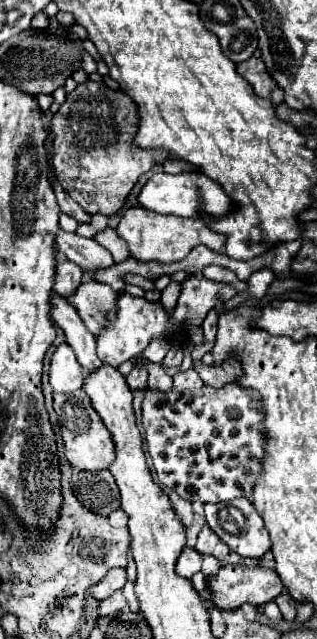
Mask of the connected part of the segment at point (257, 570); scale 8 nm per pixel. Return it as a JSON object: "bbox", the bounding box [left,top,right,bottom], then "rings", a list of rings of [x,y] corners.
{"bbox":[206,565,282,611],"rings":[[[222,565],[220,571],[206,579],[206,587],[210,591],[210,601],[214,607],[224,611],[240,609],[244,603],[250,605],[266,605],[268,601],[274,601],[282,593],[282,581],[278,579],[278,573],[274,569],[262,569],[262,567],[244,567],[244,565]]]}

